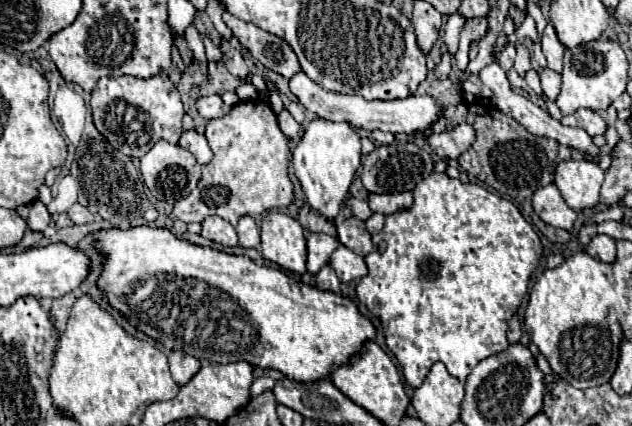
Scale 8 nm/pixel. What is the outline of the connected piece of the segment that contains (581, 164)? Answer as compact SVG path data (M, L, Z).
M561 160L555 170L555 186L573 210L593 208L599 202L603 170L587 160Z

